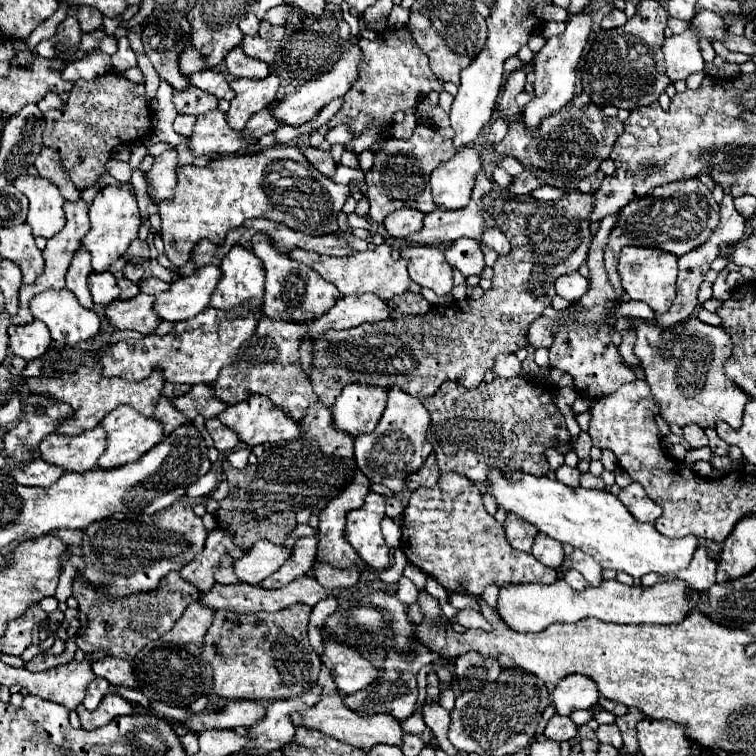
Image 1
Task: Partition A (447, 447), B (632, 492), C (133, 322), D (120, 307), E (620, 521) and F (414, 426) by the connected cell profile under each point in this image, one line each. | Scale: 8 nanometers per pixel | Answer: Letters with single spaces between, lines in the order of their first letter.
A
B
C D
E
F

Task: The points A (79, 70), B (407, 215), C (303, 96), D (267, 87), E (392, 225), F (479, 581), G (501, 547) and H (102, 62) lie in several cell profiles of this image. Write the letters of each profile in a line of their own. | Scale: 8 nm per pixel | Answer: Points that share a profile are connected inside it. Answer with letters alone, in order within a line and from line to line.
A H
B E
C
D
F G

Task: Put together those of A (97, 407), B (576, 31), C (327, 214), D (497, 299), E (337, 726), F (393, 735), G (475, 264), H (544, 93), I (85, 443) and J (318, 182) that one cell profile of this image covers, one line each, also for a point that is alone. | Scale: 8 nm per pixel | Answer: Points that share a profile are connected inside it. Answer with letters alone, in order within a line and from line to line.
A
B H
C J
D
E F
G
I

